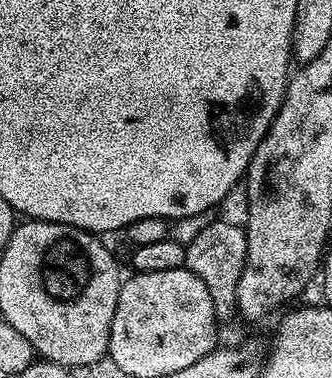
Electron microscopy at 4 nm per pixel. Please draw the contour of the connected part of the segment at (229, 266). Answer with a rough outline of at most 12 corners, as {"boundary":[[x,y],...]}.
{"boundary":[[202,223],[185,267],[218,321],[238,315],[247,238],[240,223]]}

